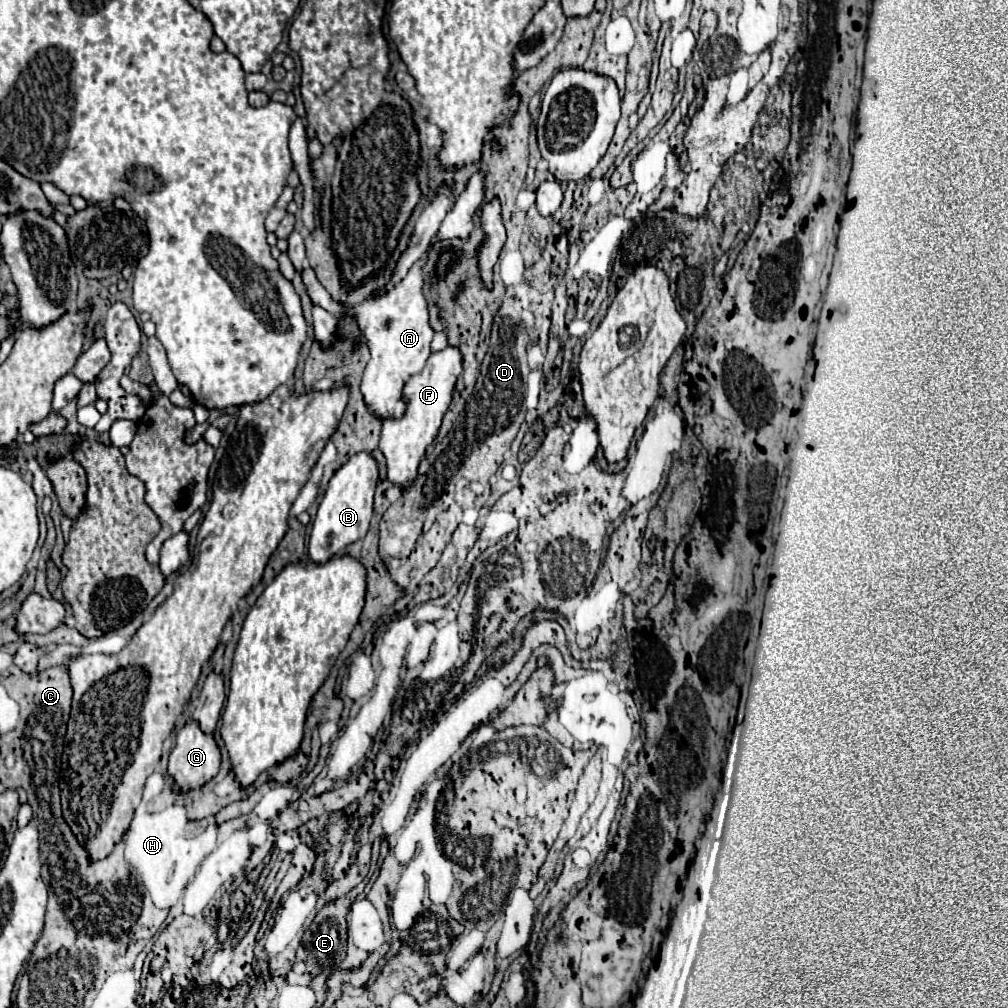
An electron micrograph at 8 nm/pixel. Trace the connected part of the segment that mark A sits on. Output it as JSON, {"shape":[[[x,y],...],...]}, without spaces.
{"shape":[[[427,253],[409,269],[407,277],[395,289],[347,311],[351,315],[357,315],[363,335],[371,349],[371,361],[365,367],[361,393],[365,397],[367,407],[381,419],[403,415],[405,411],[405,403],[401,399],[403,385],[411,375],[419,373],[425,367],[425,361],[431,353],[431,341],[435,331],[429,323],[429,305],[423,289],[425,263]]]}

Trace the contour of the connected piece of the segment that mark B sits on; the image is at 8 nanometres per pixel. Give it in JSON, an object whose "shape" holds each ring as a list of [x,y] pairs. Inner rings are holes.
{"shape":[[[355,453],[345,465],[341,465],[327,483],[325,495],[317,509],[309,537],[309,557],[315,563],[325,563],[333,555],[341,553],[349,543],[361,539],[373,515],[373,495],[379,481],[379,463],[369,453]]]}

